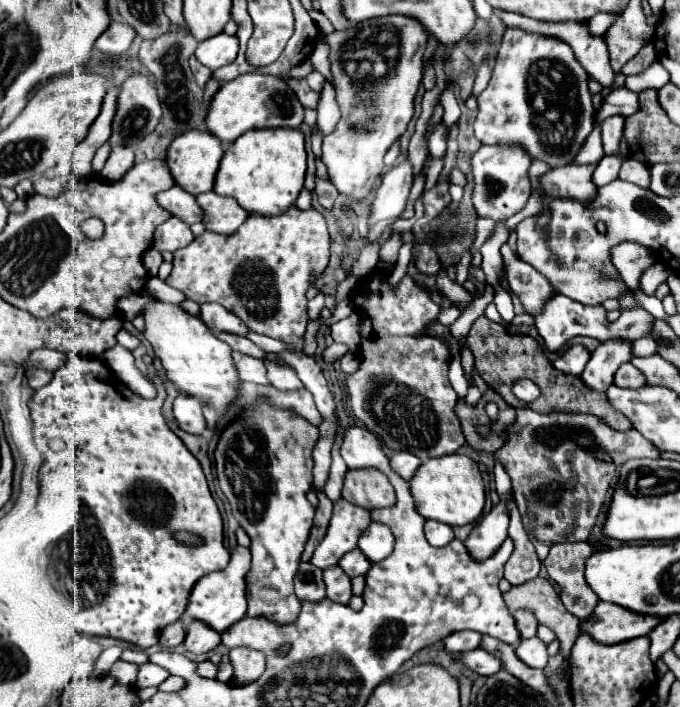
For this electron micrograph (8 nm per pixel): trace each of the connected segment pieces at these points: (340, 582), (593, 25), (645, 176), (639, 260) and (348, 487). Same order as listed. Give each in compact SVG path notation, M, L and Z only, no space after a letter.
M339 565L325 569L323 571L323 581L327 585L327 597L331 601L337 601L337 603L343 603L343 605L349 603L351 579L343 573L343 569Z
M600 12L591 18L587 23L589 25L589 31L592 35L604 34L617 19L619 15L607 15L606 12Z
M627 157L621 165L621 171L619 171L619 179L625 179L633 185L639 185L639 187L649 187L651 183L651 175L649 175L649 169L645 165L641 165L639 161Z
M621 243L613 249L611 257L613 265L617 267L617 271L621 273L623 281L631 291L639 289L641 273L649 269L649 265L655 265L655 255L637 243Z
M377 469L347 471L342 497L363 509L389 507L395 503L395 491L393 491L389 479Z

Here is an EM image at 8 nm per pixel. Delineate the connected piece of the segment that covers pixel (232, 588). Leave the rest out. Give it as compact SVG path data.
M237 547L231 553L231 561L229 561L229 565L223 571L209 573L209 575L201 577L201 581L197 581L195 589L189 593L189 603L187 603L187 609L185 609L183 617L199 619L205 625L209 625L211 629L215 629L217 633L223 633L225 629L229 629L231 625L241 621L245 617L245 611L247 611L245 575L249 571L249 565L251 565L249 549Z

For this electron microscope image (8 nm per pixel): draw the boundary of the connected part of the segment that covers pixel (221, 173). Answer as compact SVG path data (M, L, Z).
M261 129L245 133L245 137L233 141L225 151L215 175L213 191L223 197L233 197L247 213L273 217L285 213L285 209L295 203L303 189L306 169L307 152L299 129Z

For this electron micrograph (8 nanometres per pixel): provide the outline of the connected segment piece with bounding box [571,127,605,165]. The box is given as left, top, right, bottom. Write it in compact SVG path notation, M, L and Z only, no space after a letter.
M595 127L593 133L585 139L581 153L577 153L577 157L573 157L571 163L575 163L575 165L597 165L603 157L605 157L605 151L601 145L601 129Z

